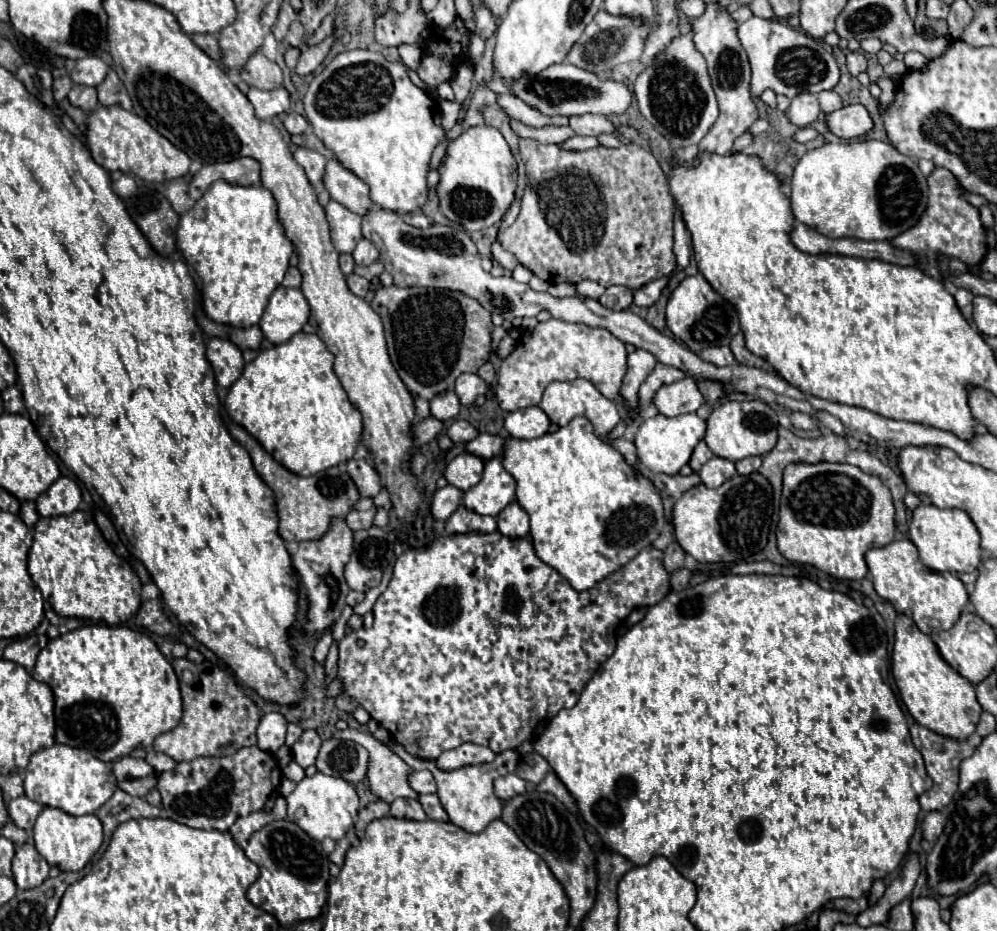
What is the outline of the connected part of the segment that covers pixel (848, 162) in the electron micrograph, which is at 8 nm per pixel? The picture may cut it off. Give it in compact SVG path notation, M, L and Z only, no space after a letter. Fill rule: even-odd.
M877 139L825 143L803 155L791 179L791 209L799 223L839 239L889 241L915 225L927 207L927 181L917 163Z

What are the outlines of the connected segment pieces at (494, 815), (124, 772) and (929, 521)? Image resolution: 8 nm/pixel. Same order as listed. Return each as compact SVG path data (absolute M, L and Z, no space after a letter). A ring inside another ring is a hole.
M393 743L393 751L395 751L411 769L427 769L427 771L433 773L435 783L437 783L439 801L441 801L443 809L447 811L451 823L459 825L461 829L467 829L469 833L479 833L479 831L483 831L493 819L499 819L499 817L501 817L503 803L493 795L493 779L495 779L495 777L501 777L501 775L507 775L507 773L513 773L513 769L515 769L515 765L517 765L517 761L519 761L519 755L517 755L515 749L507 749L507 751L499 753L499 755L495 757L495 761L491 761L491 763L465 765L465 767L459 767L459 769L453 769L453 771L439 769L435 761L425 761L425 759L411 757L399 743Z
M123 757L117 763L113 763L113 773L119 781L123 779L139 779L139 777L147 777L153 773L151 765L147 765L145 759L137 759L137 757Z
M919 505L909 523L909 539L919 549L919 559L933 571L971 573L981 563L979 531L971 517L961 509L939 509L935 505Z

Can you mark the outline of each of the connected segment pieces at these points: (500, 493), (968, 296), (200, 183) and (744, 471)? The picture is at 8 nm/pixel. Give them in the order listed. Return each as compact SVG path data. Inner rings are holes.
M497 457L485 463L481 481L465 491L463 505L479 515L497 517L511 501L515 501L515 479L503 469Z
M959 287L957 291L955 291L955 301L957 301L957 307L959 307L959 311L961 311L961 315L973 325L973 317L971 317L971 301L973 301L973 293L969 291L969 289L963 289L963 287Z
M239 157L225 163L205 165L199 173L193 175L189 183L189 195L199 199L211 183L225 179L233 185L259 185L261 183L261 167L253 157Z
M745 457L735 463L739 475L751 475L753 471L759 469L759 465L761 465L761 457Z

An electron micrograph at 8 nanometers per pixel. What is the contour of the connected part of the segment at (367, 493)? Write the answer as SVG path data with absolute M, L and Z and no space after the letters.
M363 459L347 461L347 473L351 475L353 483L357 485L357 491L359 491L361 497L371 497L373 499L381 491L379 475L369 461L363 461Z

